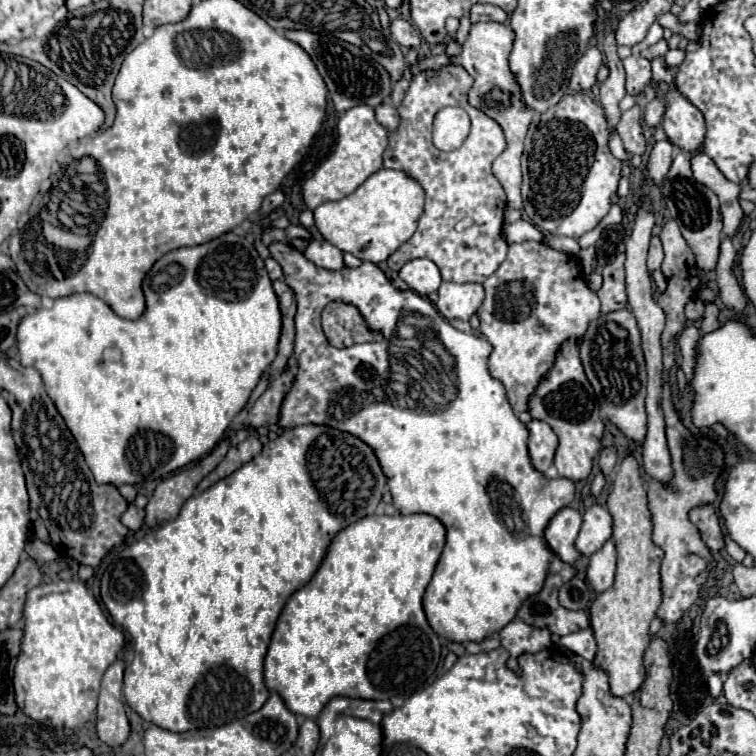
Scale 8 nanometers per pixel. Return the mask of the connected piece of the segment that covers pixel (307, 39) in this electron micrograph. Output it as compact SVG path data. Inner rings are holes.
M287 31L285 37L297 45L301 45L309 53L309 57L317 65L317 69L329 89L331 101L339 113L347 111L355 105L361 105L361 103L365 103L369 107L377 107L391 95L389 73L377 61L365 57L363 49L359 49L351 43L345 43L341 39L335 39L333 35L317 35L317 33L309 33L309 31Z

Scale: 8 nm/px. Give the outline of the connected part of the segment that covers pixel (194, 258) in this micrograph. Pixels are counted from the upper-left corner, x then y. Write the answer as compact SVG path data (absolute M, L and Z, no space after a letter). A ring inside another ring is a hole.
M225 233L209 243L195 245L195 247L181 247L165 253L145 275L143 279L143 293L145 293L145 313L135 319L121 319L111 311L111 307L97 299L91 293L75 293L63 299L57 299L51 309L37 309L33 315L25 315L17 327L17 345L19 345L19 357L25 367L35 367L45 383L47 395L53 399L57 411L65 419L69 431L73 433L97 485L143 485L149 481L163 479L165 475L173 473L175 469L181 469L201 457L205 457L223 437L229 421L243 409L247 403L253 387L257 385L261 373L271 365L271 361L277 355L277 343L281 335L281 313L279 313L279 301L273 291L271 279L265 271L263 259L255 251L253 243L247 237L239 237L235 233ZM221 343L237 343L237 347L221 347ZM105 349L117 349L121 353L119 361L105 359Z

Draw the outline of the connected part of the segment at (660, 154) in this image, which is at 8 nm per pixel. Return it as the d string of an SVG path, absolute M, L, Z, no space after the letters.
M657 141L649 159L647 159L647 165L645 165L645 171L647 171L647 177L659 185L663 181L663 177L667 175L669 167L671 167L671 153L673 153L673 145L669 141Z

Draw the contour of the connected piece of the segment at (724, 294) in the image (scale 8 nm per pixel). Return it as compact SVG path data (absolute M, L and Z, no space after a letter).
M723 235L721 249L719 249L719 261L715 267L719 297L733 313L743 313L745 305L747 305L747 297L745 297L743 289L739 287L739 281L737 281L735 271L733 271L735 257L737 257L737 249L733 247L731 237Z

